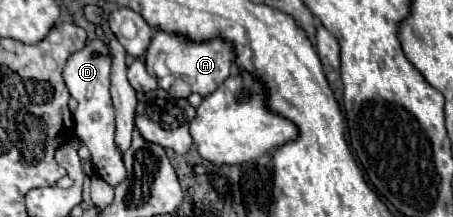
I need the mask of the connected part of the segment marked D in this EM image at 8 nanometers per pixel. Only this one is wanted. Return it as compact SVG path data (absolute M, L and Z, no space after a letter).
M100 37L88 41L80 51L72 53L64 65L64 83L70 95L78 101L78 109L74 113L74 131L90 149L92 163L96 175L106 183L116 187L124 181L126 169L122 163L122 153L114 145L114 105L110 97L110 67L112 53L108 51L108 43Z

